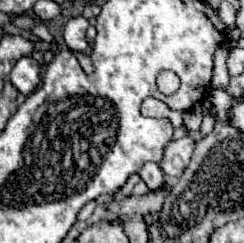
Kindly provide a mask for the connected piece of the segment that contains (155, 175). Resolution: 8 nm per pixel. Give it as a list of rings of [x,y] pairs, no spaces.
[[[144,163],[142,169],[138,171],[138,175],[150,189],[158,189],[164,183],[164,175],[162,175],[162,169],[158,167],[158,163]]]

